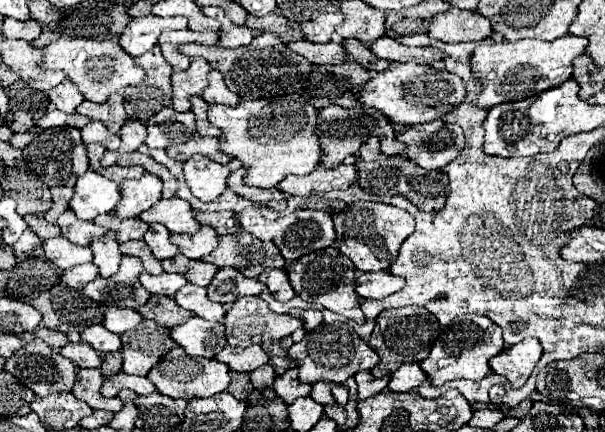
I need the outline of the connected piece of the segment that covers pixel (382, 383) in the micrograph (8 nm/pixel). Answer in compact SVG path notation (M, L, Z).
M368 370L358 372L354 378L356 378L356 384L358 384L358 396L360 396L360 400L366 400L370 396L376 396L376 394L388 390L388 382L390 382L390 376L374 378L372 372L368 372Z

